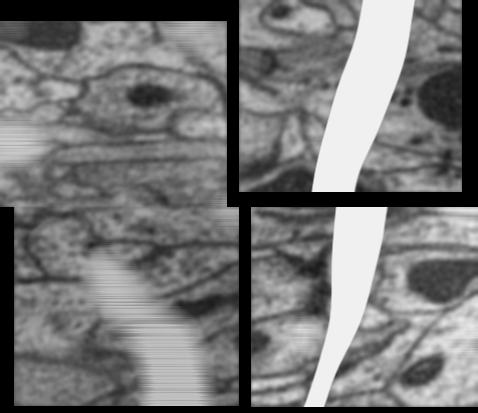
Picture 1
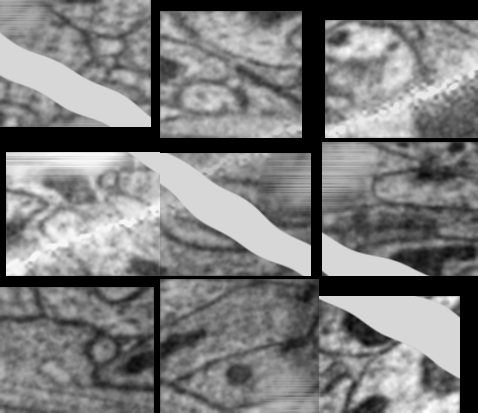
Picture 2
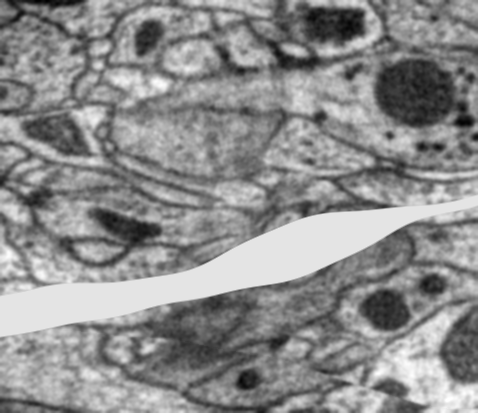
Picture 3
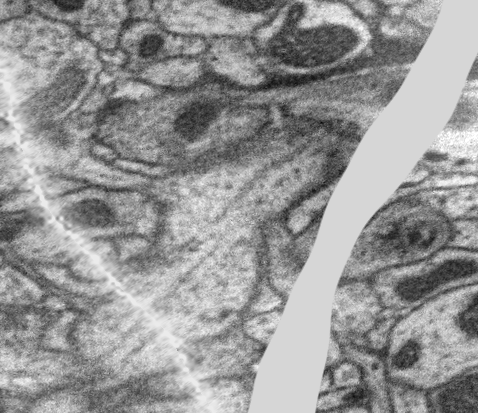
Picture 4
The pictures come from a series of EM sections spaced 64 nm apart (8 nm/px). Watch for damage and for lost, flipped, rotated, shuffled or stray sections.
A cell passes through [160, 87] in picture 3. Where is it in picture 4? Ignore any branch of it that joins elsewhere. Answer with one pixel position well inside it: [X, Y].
[123, 90]

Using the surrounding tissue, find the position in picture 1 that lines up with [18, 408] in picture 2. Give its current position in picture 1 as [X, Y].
[20, 361]

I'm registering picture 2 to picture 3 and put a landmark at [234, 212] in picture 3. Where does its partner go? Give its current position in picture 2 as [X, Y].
[243, 255]

